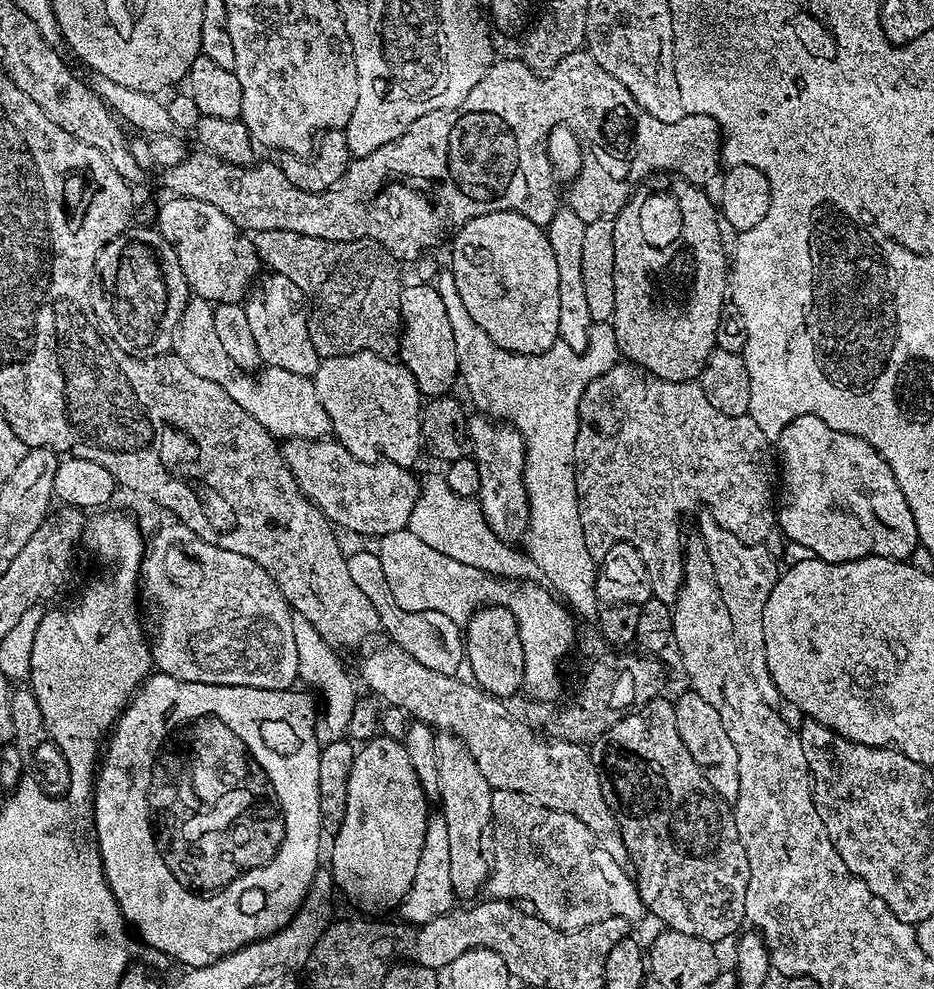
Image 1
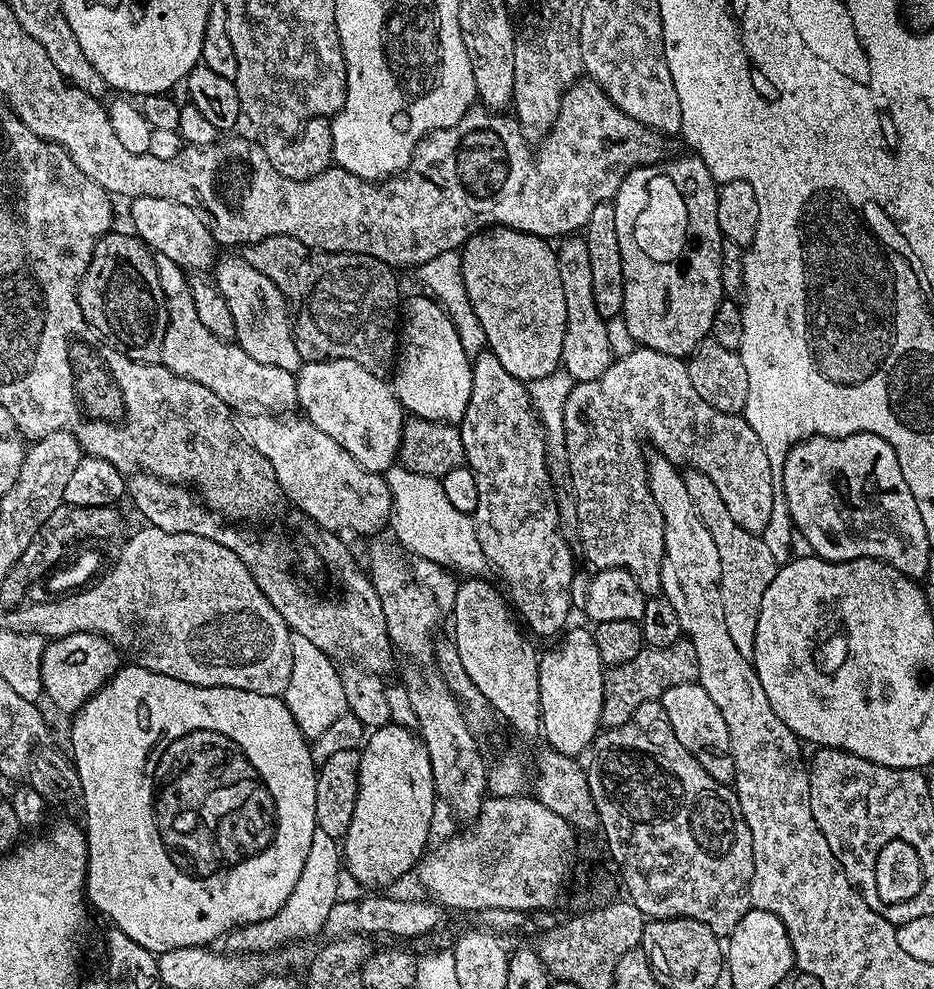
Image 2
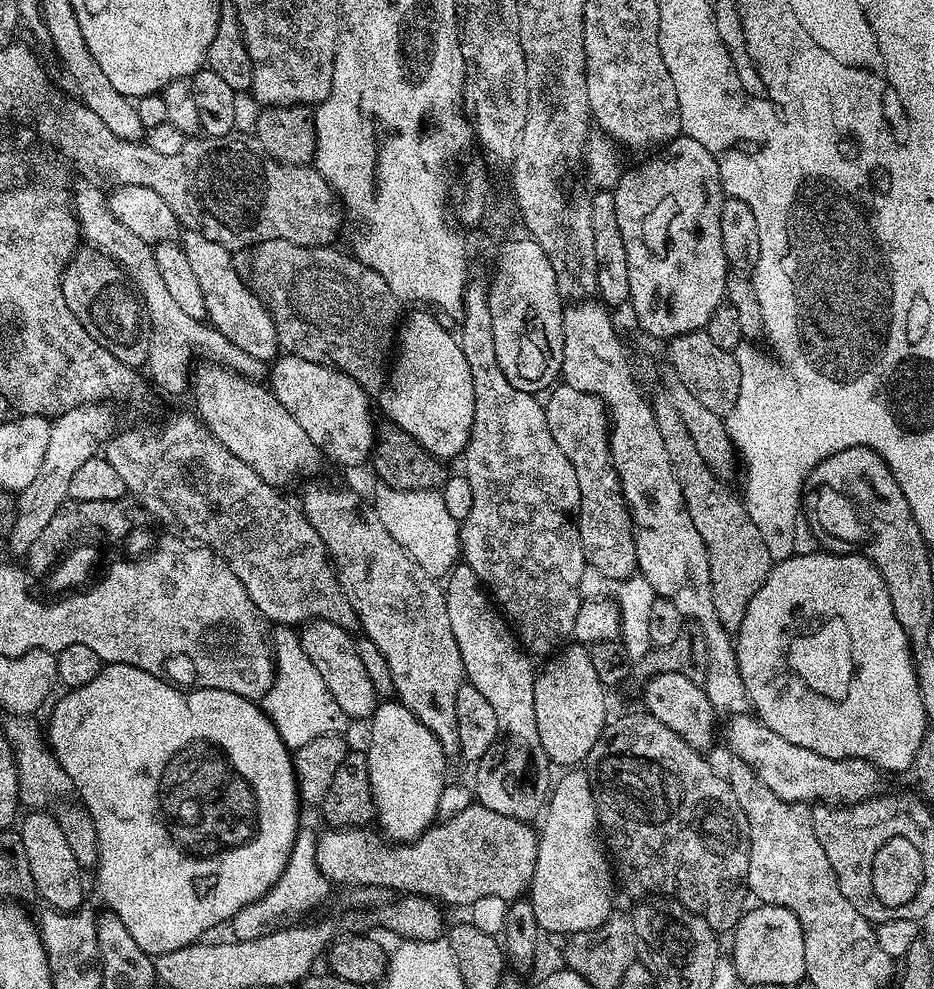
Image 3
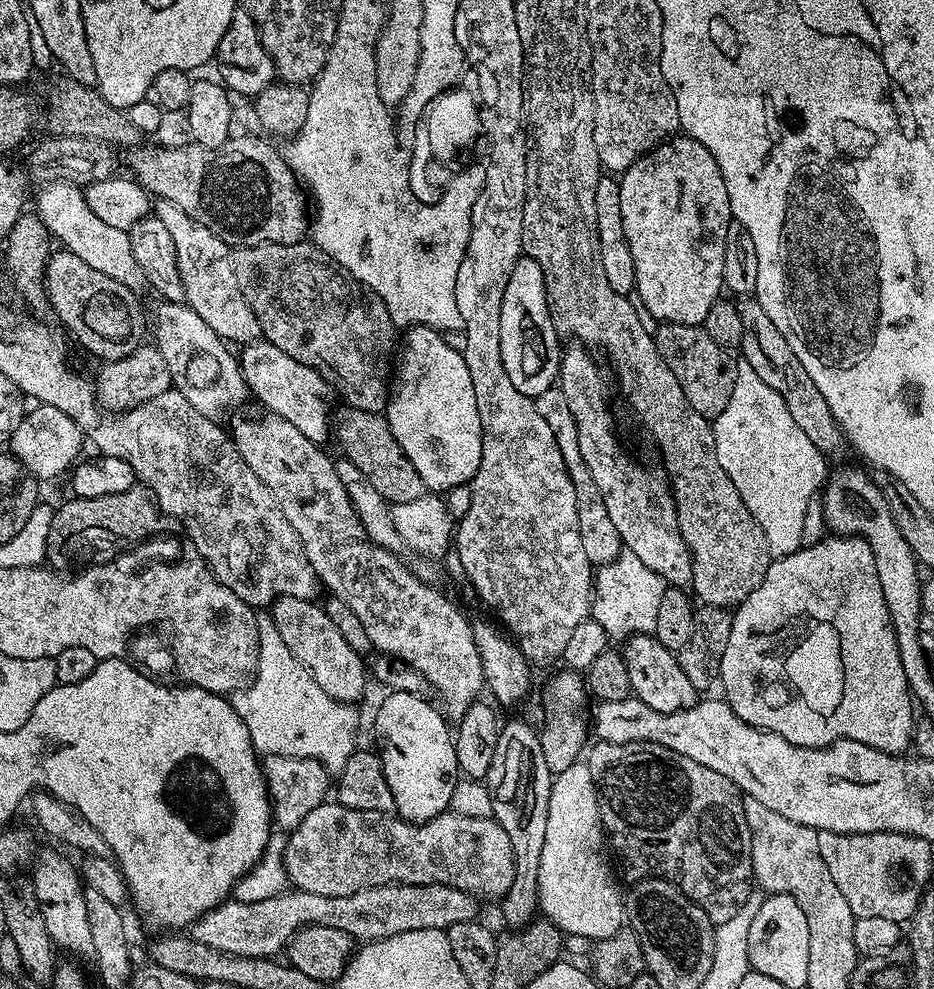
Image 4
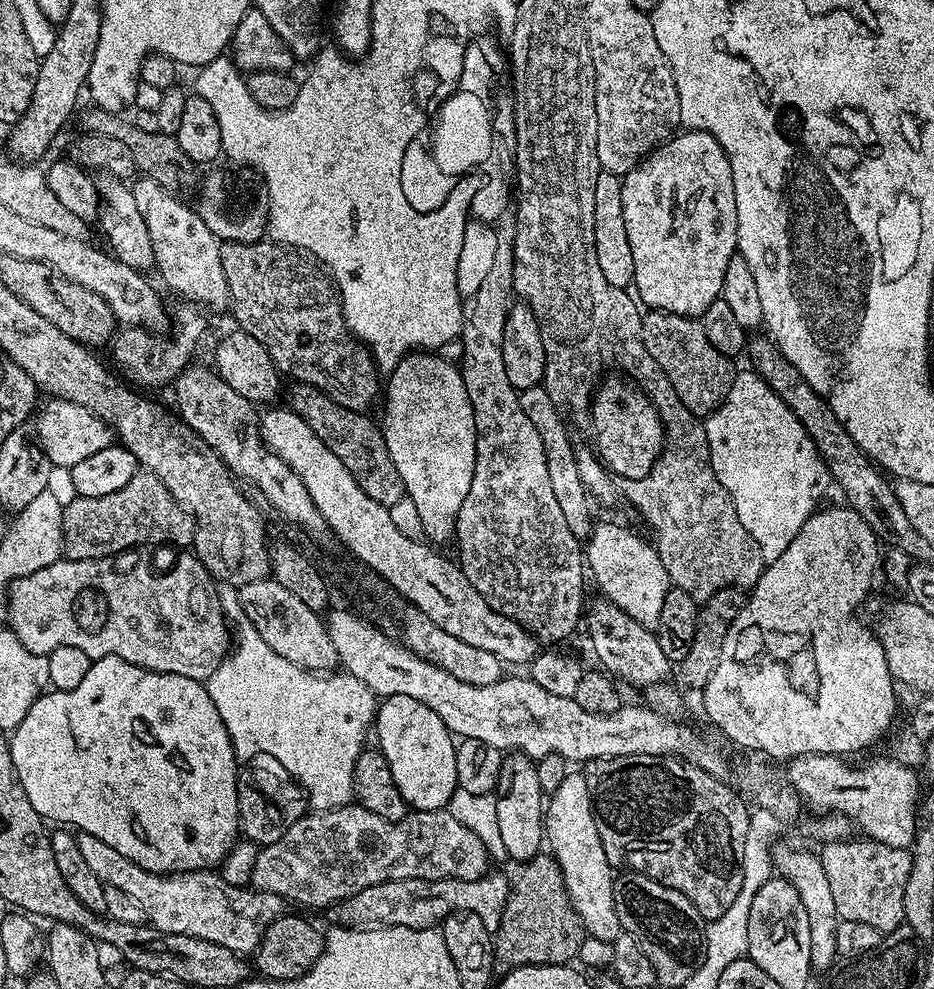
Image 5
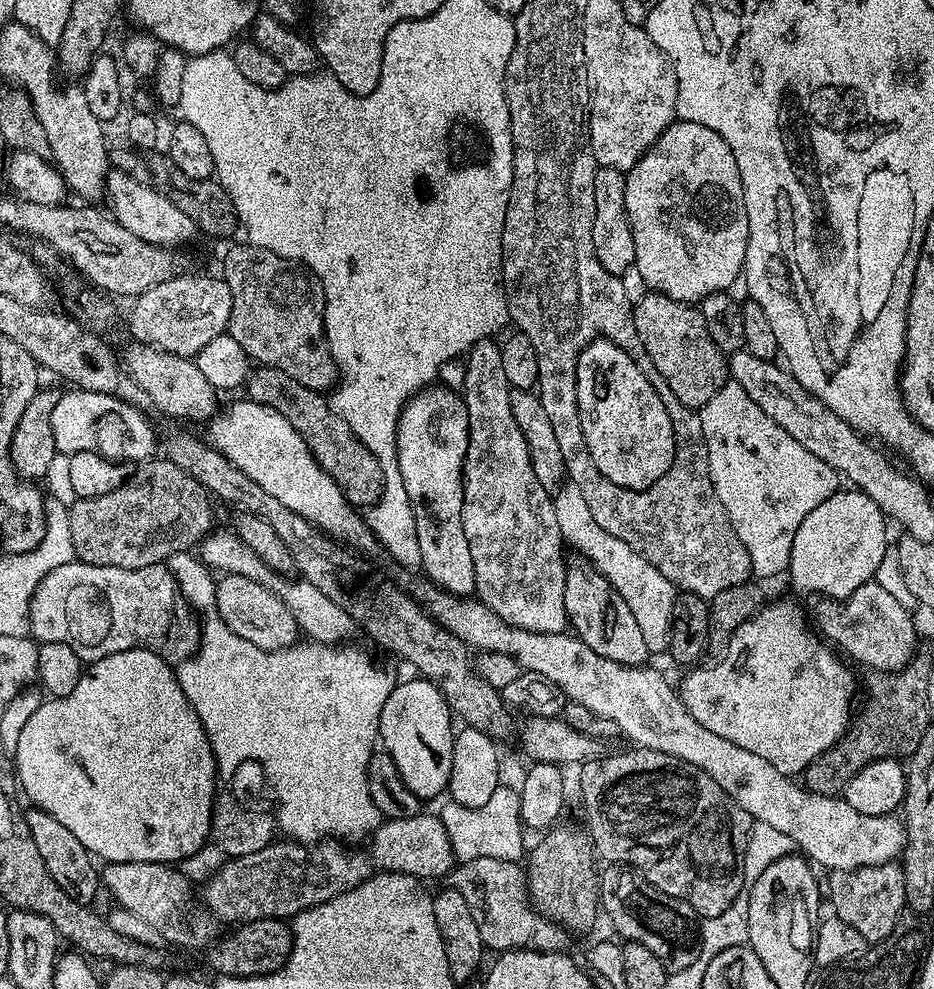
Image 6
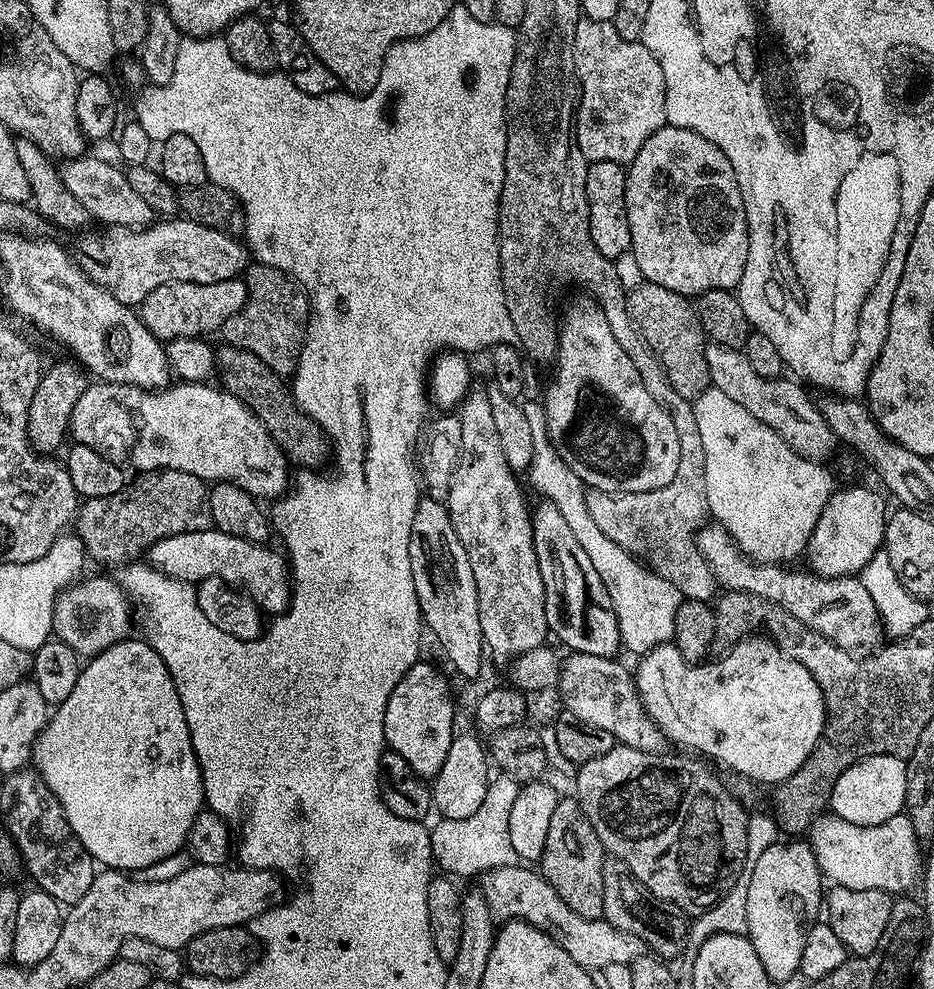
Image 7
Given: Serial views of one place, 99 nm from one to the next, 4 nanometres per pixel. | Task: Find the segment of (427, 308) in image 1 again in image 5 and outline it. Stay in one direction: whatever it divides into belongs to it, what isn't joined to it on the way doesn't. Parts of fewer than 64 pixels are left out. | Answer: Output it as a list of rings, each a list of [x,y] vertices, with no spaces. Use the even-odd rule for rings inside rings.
[[[417,350],[400,360],[398,366],[387,377],[382,404],[383,400],[382,431],[386,438],[386,450],[390,450],[390,458],[394,458],[398,474],[402,474],[407,499],[414,502],[418,518],[422,518],[424,536],[433,545],[444,546],[440,544],[446,543],[447,540],[449,543],[455,537],[458,510],[462,510],[462,502],[466,502],[470,482],[474,482],[476,423],[470,398],[466,394],[466,382],[453,361],[451,364],[450,361],[443,360],[440,354]]]

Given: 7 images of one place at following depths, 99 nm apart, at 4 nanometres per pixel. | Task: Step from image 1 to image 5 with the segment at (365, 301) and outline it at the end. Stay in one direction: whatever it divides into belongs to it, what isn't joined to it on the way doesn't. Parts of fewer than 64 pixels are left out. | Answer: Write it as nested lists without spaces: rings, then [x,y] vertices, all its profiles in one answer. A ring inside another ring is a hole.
[[[267,239],[257,240],[255,244],[243,244],[242,242],[234,242],[229,240],[221,243],[220,257],[222,258],[222,270],[226,274],[226,282],[228,283],[228,295],[230,297],[230,312],[236,315],[239,331],[250,334],[254,338],[258,338],[258,342],[262,342],[262,346],[266,346],[266,350],[270,354],[270,358],[276,363],[277,369],[281,373],[289,372],[293,377],[293,381],[301,384],[309,384],[319,390],[325,392],[334,402],[338,402],[338,406],[346,406],[346,410],[354,410],[355,412],[367,413],[368,407],[372,403],[377,403],[378,397],[382,392],[382,376],[376,367],[375,360],[372,359],[372,353],[361,341],[357,340],[347,326],[344,325],[344,307],[340,304],[340,293],[329,273],[323,264],[311,256],[309,252],[305,252],[302,248],[295,248],[289,244],[274,244]]]

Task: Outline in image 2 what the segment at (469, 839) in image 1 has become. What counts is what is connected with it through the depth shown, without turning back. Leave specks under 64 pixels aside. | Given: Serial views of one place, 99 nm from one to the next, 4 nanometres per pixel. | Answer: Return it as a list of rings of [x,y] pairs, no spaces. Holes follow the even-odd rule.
[[[439,671],[412,672],[406,677],[410,703],[418,714],[418,735],[424,741],[426,754],[430,754],[430,768],[434,770],[436,795],[450,804],[457,821],[475,821],[479,816],[488,792],[488,769],[480,753],[481,741],[466,726],[464,709],[456,696],[449,691]]]

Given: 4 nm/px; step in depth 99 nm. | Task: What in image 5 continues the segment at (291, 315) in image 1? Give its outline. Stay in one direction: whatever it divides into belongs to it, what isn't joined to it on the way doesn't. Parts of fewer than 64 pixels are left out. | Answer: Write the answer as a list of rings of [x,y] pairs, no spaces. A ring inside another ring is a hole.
[[[137,179],[131,185],[131,190],[134,202],[138,202],[138,210],[146,221],[146,230],[150,230],[150,242],[154,242],[156,258],[155,271],[160,272],[165,286],[185,296],[188,299],[185,301],[193,305],[213,308],[216,312],[224,308],[225,311],[229,307],[230,297],[226,274],[222,270],[221,241],[216,239],[210,226],[202,222],[191,203],[183,204],[177,193],[166,191],[154,179]]]

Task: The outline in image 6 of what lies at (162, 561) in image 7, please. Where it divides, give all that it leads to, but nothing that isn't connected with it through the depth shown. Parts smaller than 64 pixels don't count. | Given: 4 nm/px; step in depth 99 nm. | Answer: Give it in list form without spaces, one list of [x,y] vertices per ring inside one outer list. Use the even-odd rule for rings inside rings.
[[[216,530],[205,536],[198,545],[198,557],[209,569],[217,573],[242,574],[242,578],[252,578],[254,582],[266,586],[266,590],[278,594],[278,598],[286,602],[290,614],[294,614],[301,633],[309,641],[340,646],[351,641],[348,639],[351,638],[352,631],[357,631],[356,621],[339,602],[322,594],[322,590],[318,590],[318,586],[314,586],[309,580],[303,578],[288,580],[292,578],[268,568],[266,562],[262,562],[262,558],[258,558],[258,554],[254,554],[254,550],[250,550],[250,546],[246,546],[246,542],[242,542],[231,531]]]

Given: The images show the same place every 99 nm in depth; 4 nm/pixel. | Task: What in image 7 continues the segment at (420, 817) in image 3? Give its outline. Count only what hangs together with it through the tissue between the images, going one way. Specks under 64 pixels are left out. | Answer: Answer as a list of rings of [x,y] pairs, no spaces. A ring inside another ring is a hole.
[[[418,662],[406,670],[398,686],[394,686],[390,702],[386,702],[384,743],[391,751],[402,754],[419,776],[434,778],[442,770],[442,762],[446,762],[456,712],[452,709],[452,688],[447,678],[434,665],[424,663]]]

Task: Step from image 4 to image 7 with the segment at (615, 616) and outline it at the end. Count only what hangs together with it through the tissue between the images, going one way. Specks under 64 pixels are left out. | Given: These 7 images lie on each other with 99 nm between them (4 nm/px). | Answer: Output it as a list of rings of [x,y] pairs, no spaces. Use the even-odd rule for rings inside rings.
[[[533,439],[531,472],[533,486],[541,492],[539,495],[543,499],[558,506],[562,518],[566,518],[571,532],[574,533],[574,538],[578,538],[578,546],[586,550],[594,570],[598,570],[602,582],[607,586],[612,607],[616,610],[623,647],[636,652],[635,654],[643,654],[651,648],[657,648],[659,644],[669,643],[674,634],[674,614],[678,614],[682,599],[680,591],[670,582],[666,582],[666,578],[656,575],[651,568],[622,550],[618,542],[610,542],[610,538],[606,538],[606,534],[598,530],[594,518],[590,518],[590,510],[586,508],[585,485],[580,483],[578,474],[574,474],[574,470],[570,470],[562,462],[551,440]]]

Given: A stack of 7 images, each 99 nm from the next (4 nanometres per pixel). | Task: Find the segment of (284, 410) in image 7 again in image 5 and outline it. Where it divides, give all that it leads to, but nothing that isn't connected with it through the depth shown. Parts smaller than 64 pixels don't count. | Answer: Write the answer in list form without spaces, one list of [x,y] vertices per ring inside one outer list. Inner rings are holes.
[[[296,382],[291,386],[291,407],[307,422],[310,430],[314,430],[314,434],[318,434],[318,438],[322,438],[322,442],[326,442],[326,446],[330,446],[338,458],[342,458],[342,466],[354,474],[354,482],[358,482],[358,486],[362,486],[362,490],[366,490],[374,502],[390,510],[399,500],[405,499],[402,474],[398,474],[394,458],[390,458],[390,450],[386,450],[381,425],[377,421],[375,424],[371,415],[346,410],[346,406],[338,406],[338,402],[331,400],[325,392],[319,392],[309,384]]]

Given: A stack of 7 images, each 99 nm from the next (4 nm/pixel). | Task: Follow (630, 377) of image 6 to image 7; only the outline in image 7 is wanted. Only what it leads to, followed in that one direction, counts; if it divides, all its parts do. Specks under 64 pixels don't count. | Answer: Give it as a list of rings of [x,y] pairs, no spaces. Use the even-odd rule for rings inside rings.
[[[580,294],[580,297],[565,310],[564,320],[562,316],[562,323],[558,328],[558,343],[554,364],[555,367],[557,366],[556,381],[544,392],[544,424],[548,427],[546,436],[555,446],[562,462],[570,470],[574,470],[574,474],[578,474],[581,484],[588,488],[597,488],[600,492],[649,492],[674,482],[674,474],[678,474],[680,451],[678,450],[678,430],[674,430],[672,416],[653,398],[650,390],[646,390],[640,372],[636,369],[636,361],[628,357],[626,350],[622,350],[618,338],[614,338],[614,330],[610,326],[610,322],[606,322],[606,314],[591,296]]]

